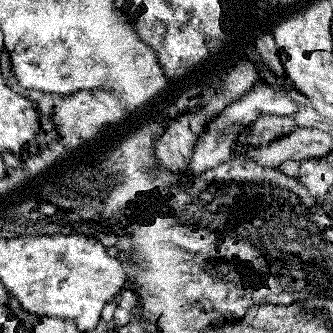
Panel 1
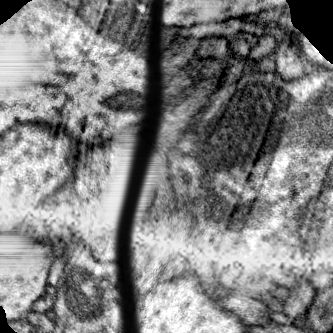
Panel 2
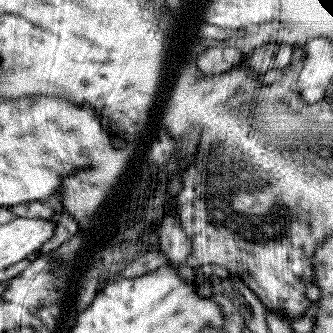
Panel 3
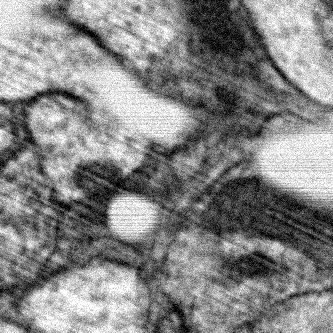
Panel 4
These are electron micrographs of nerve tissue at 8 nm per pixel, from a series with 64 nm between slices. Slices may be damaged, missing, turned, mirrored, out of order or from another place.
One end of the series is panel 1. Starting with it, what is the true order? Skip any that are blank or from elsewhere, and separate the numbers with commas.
1, 4, 3, 2

